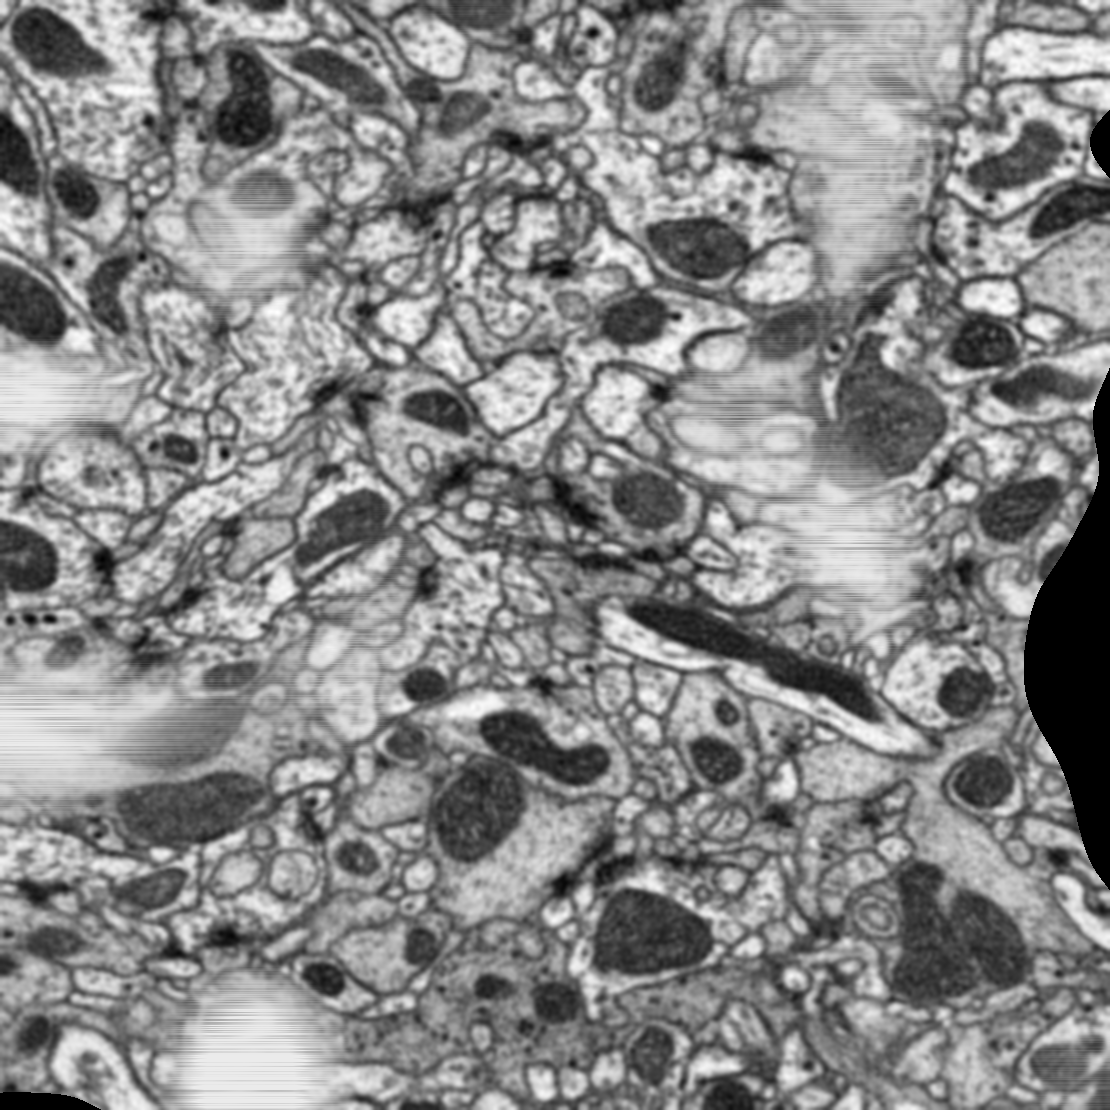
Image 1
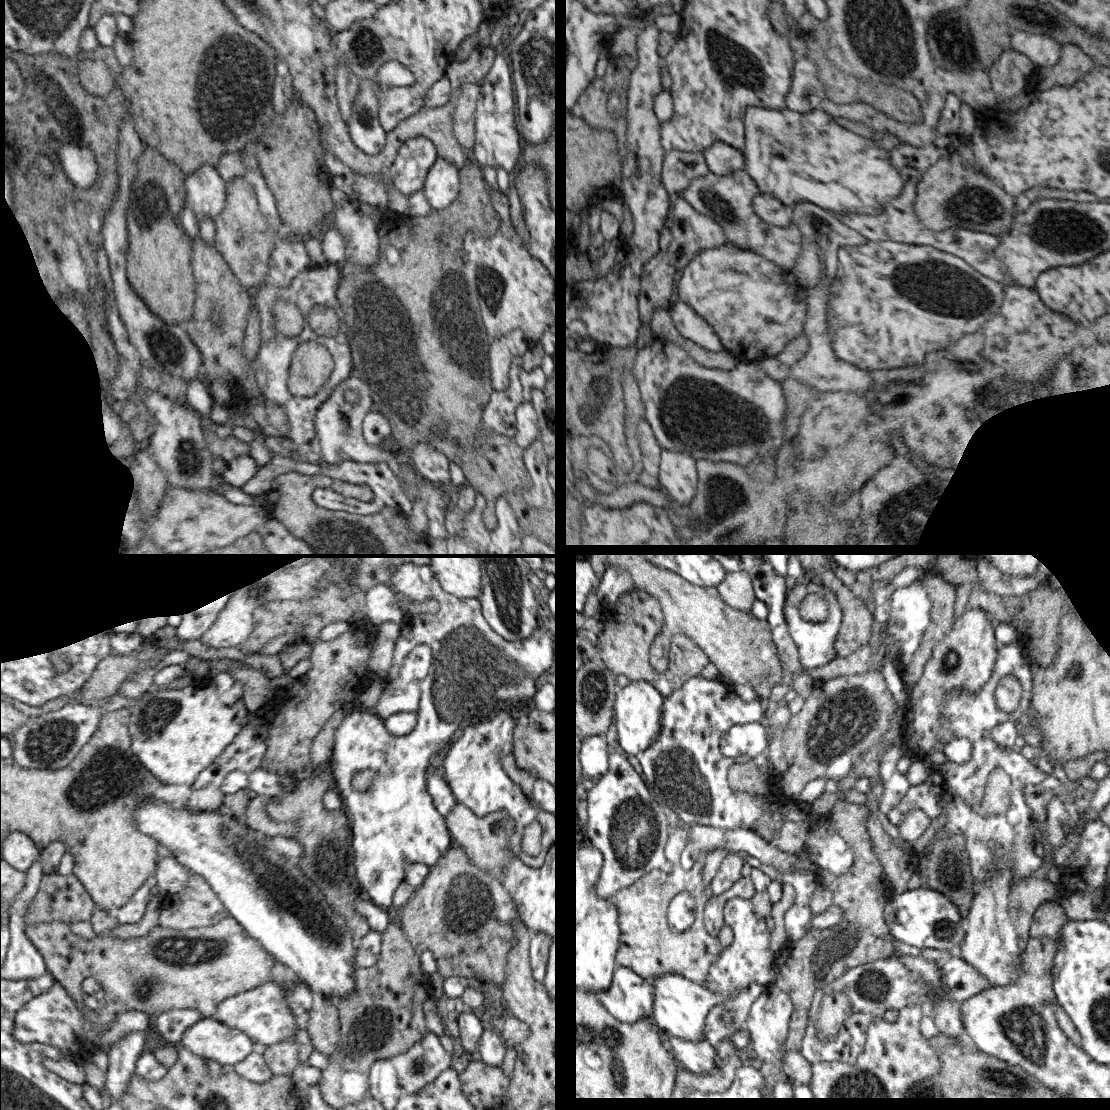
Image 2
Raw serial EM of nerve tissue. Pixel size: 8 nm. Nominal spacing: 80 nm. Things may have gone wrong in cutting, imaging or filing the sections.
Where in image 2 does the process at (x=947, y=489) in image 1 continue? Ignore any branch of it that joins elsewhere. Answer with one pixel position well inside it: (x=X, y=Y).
(x=381, y=607)

